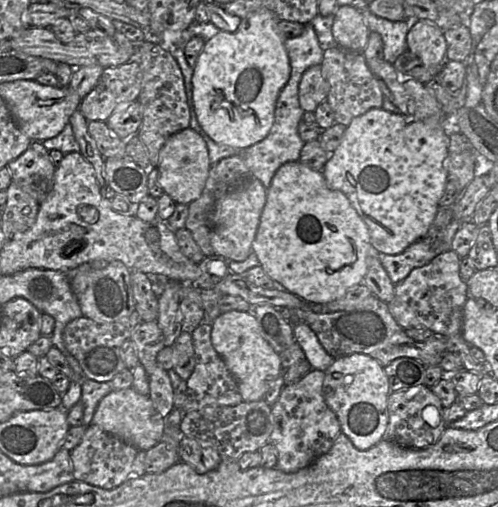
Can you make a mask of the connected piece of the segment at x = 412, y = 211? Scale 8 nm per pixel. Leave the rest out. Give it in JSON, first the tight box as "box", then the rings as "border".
{"box":[322,79,465,254],"border":[[[464,79],[461,89],[452,94],[451,100],[442,106],[442,111],[424,120],[391,113],[382,108],[372,108],[351,121],[345,129],[341,143],[330,154],[322,174],[330,188],[339,190],[347,196],[368,226],[371,244],[379,253],[400,254],[427,235],[448,182],[445,159],[448,155],[450,135],[444,129],[444,119],[464,107],[465,100]]]}

